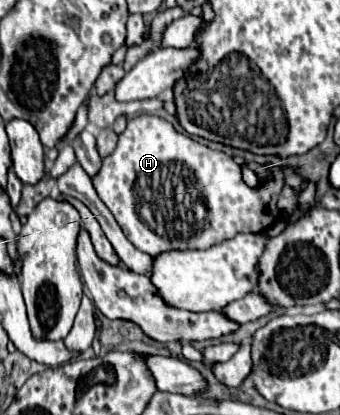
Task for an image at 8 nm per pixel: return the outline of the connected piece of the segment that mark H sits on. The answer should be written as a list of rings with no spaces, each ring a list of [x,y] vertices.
[[[140,115],[130,119],[124,133],[118,135],[116,149],[102,157],[102,167],[92,177],[92,185],[128,241],[154,257],[170,249],[208,249],[238,233],[266,231],[280,217],[276,199],[284,187],[284,177],[290,173],[290,169],[280,169],[274,181],[264,183],[260,189],[250,189],[242,181],[240,165],[230,155],[192,141],[186,133],[178,133],[168,121],[156,115]]]

